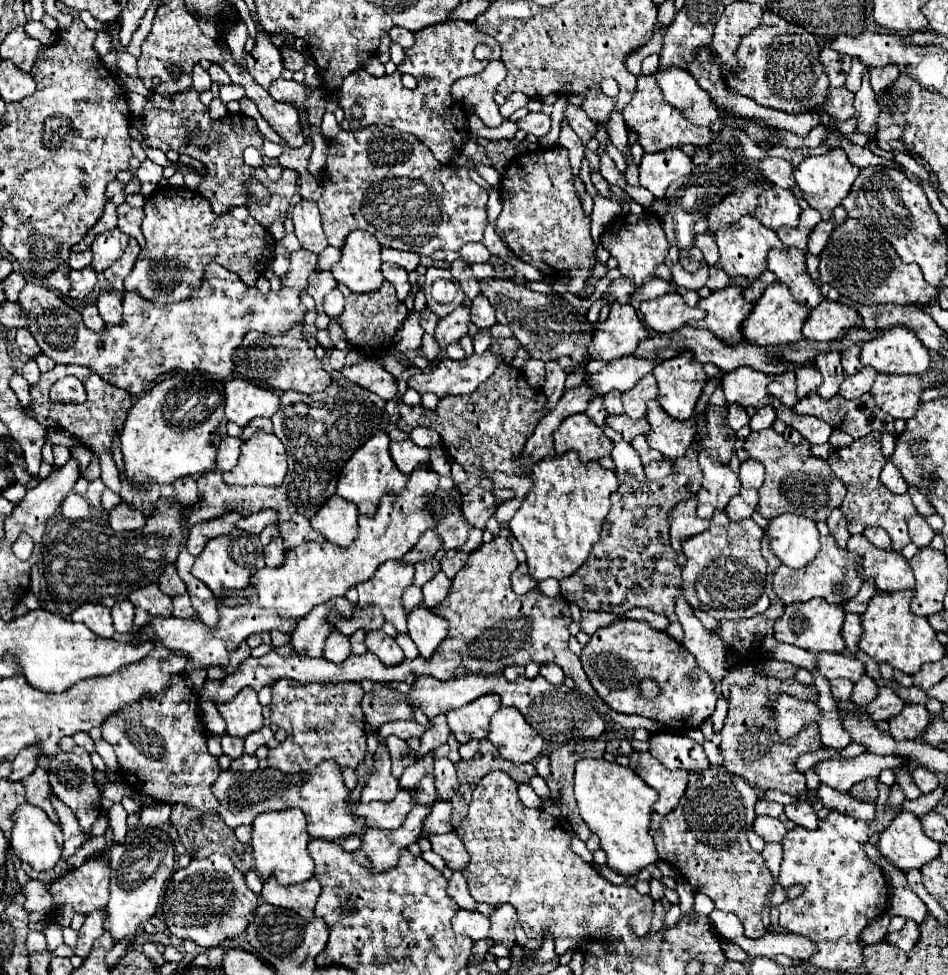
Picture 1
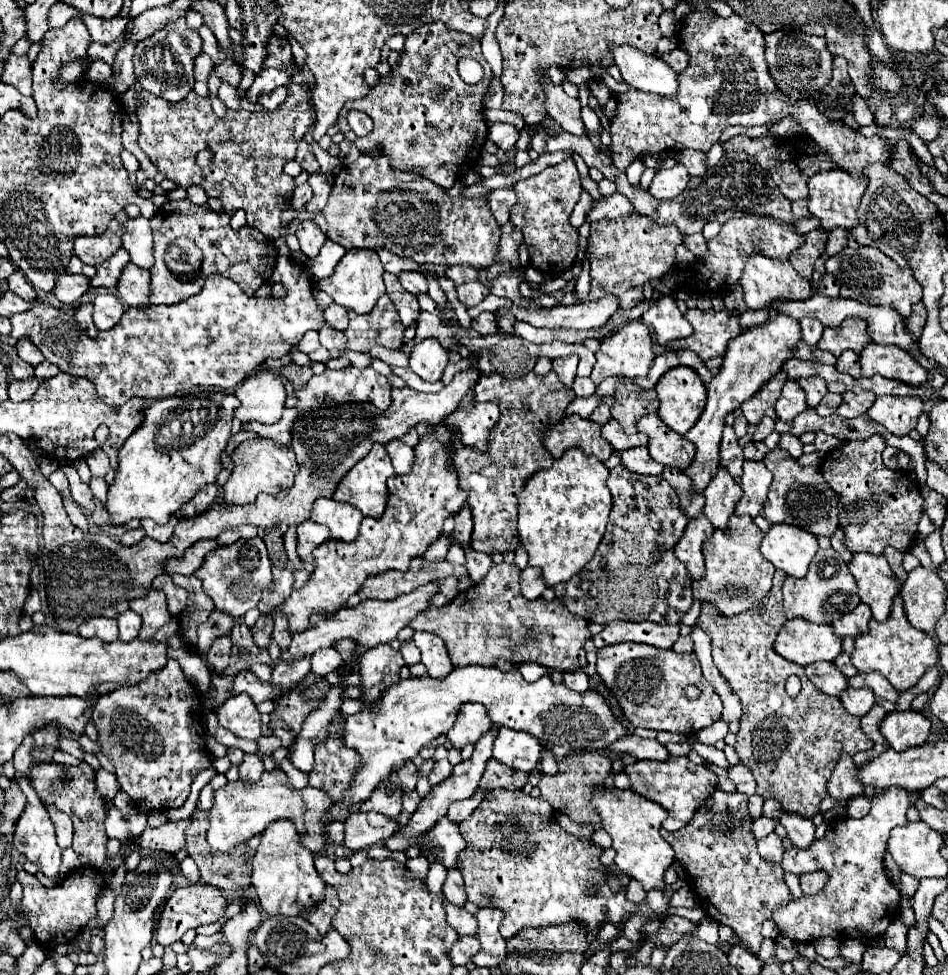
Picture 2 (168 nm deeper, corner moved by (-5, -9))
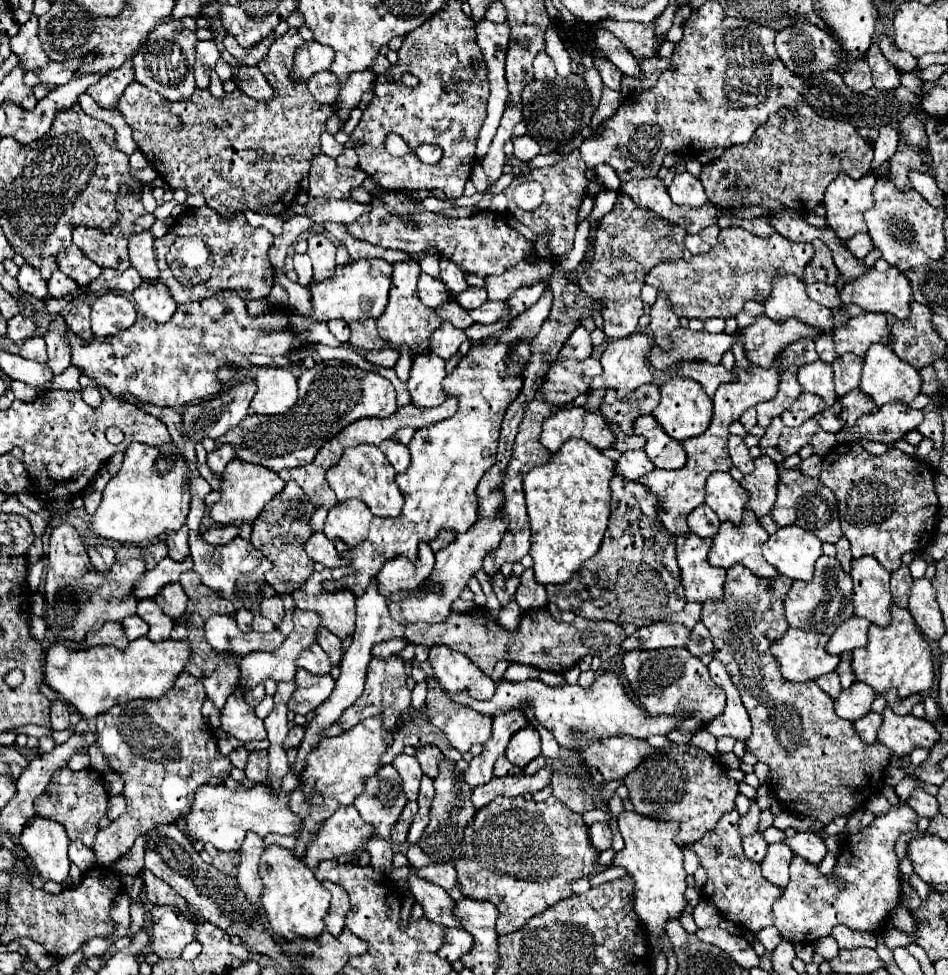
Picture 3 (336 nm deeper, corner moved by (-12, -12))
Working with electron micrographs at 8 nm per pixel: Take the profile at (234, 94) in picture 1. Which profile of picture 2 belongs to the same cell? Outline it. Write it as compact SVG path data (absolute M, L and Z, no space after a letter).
M265 69L259 77L255 77L253 85L245 91L245 97L251 101L251 103L257 103L261 95L273 91L275 87L281 87L281 85L289 85L289 77L297 73L297 69L291 69L291 71L277 71L277 69Z

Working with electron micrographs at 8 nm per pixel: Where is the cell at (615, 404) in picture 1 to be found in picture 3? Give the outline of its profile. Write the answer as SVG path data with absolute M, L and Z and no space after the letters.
M597 389L597 390L588 390L588 402L586 402L586 408L590 410L590 412L596 412L596 408L600 406L600 402L602 402L602 398L604 398L606 394L605 389Z

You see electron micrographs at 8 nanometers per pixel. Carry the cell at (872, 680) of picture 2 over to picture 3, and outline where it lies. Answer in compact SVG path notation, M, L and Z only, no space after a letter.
M896 690L886 692L886 694L884 694L884 698L886 698L888 706L892 708L892 712L896 712L896 714L900 714L900 716L910 714L910 712L912 712L912 708L914 708L918 702L922 702L922 696L920 696L920 694L912 694L912 696L908 696L908 698L904 698L904 700L902 700L902 698L898 698Z

